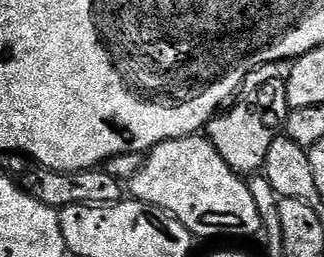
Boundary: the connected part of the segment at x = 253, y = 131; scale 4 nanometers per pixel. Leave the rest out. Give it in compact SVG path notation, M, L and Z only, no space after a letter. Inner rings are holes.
M283 80L268 81L249 105L233 104L232 110L221 111L206 126L206 135L229 166L241 175L263 170L270 143L285 128L290 112L288 87Z

